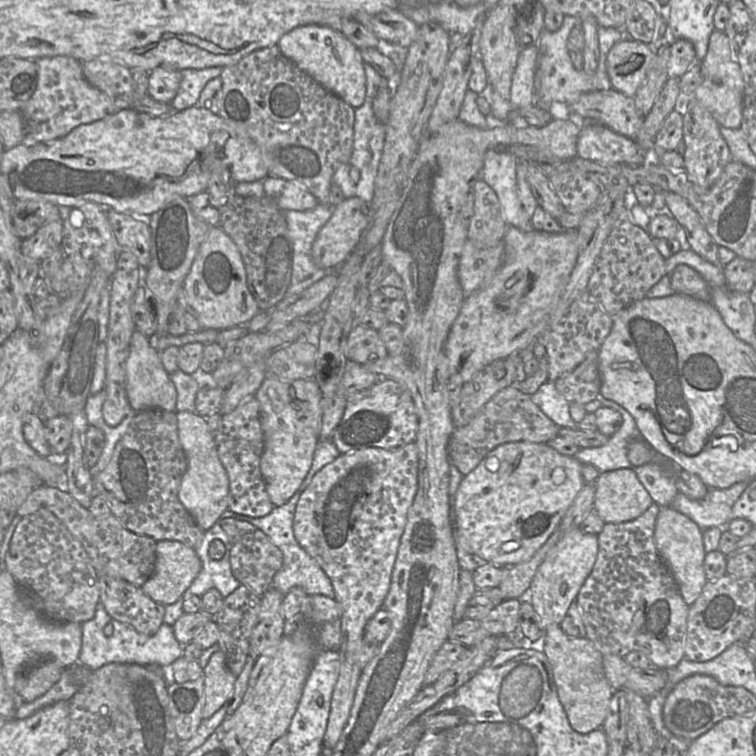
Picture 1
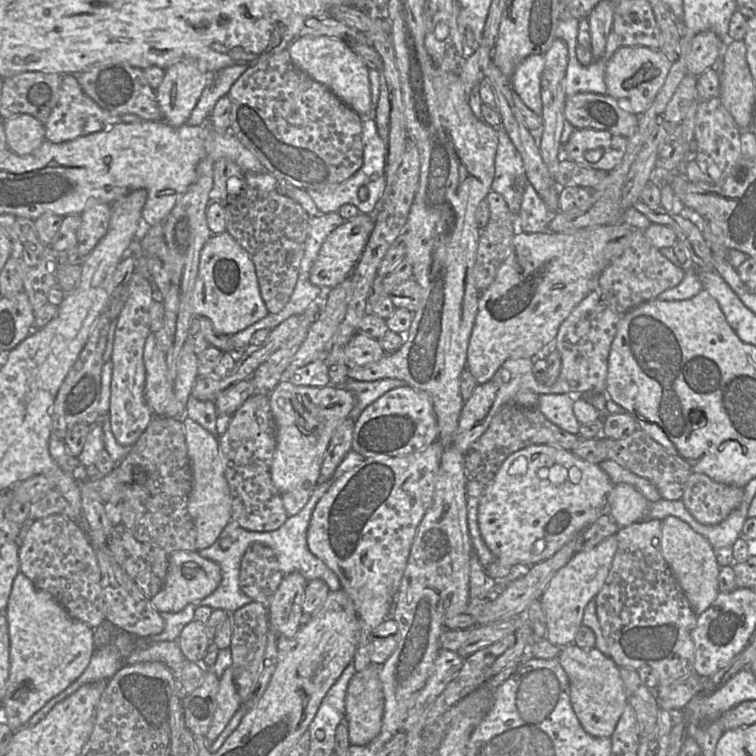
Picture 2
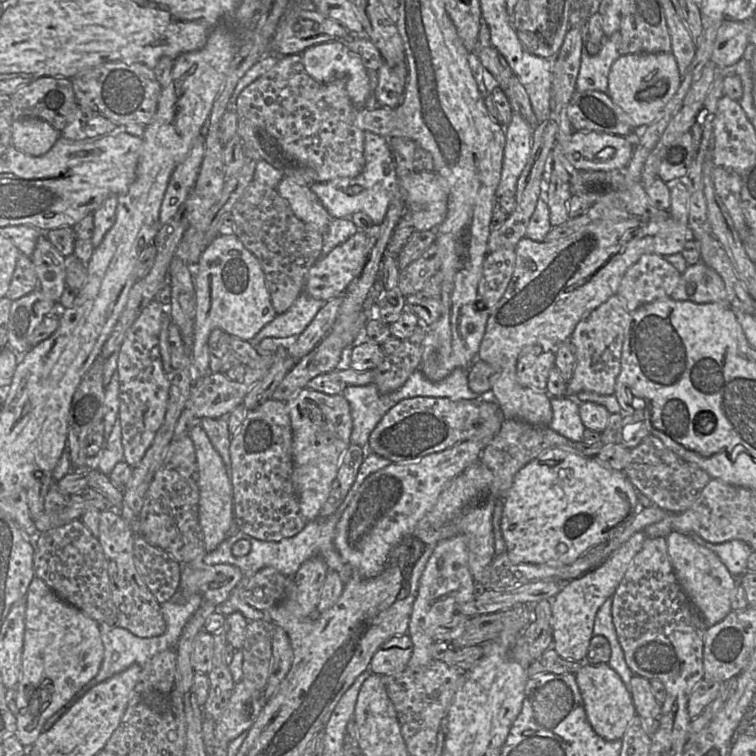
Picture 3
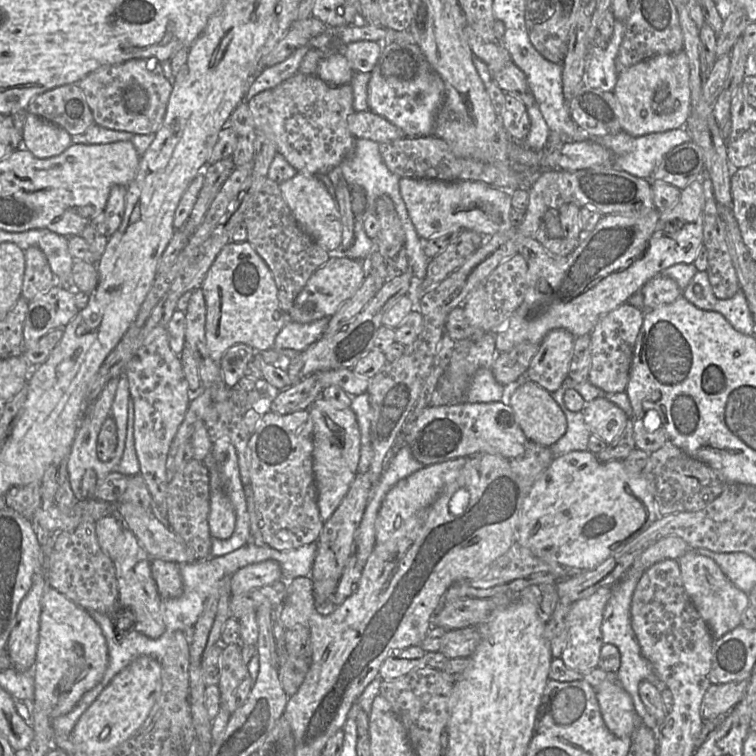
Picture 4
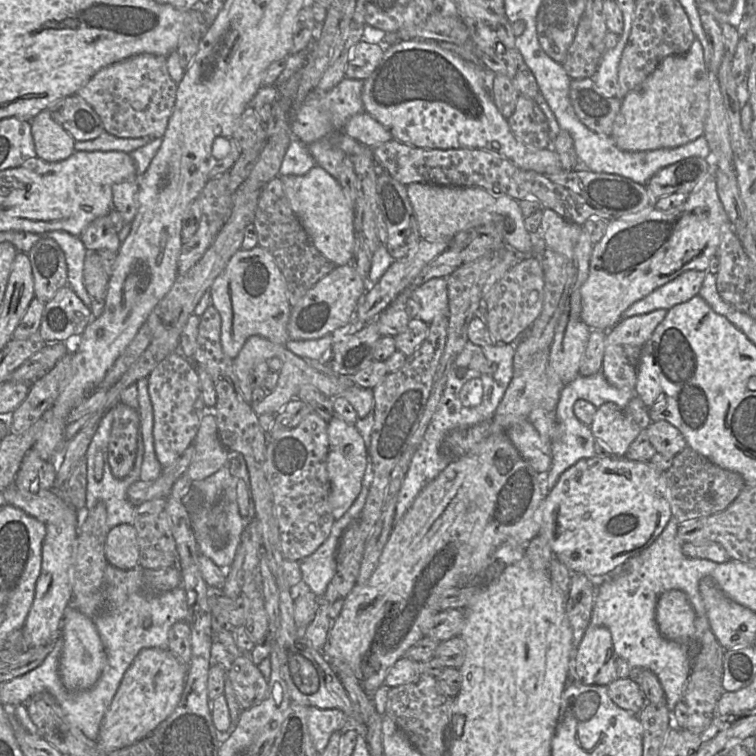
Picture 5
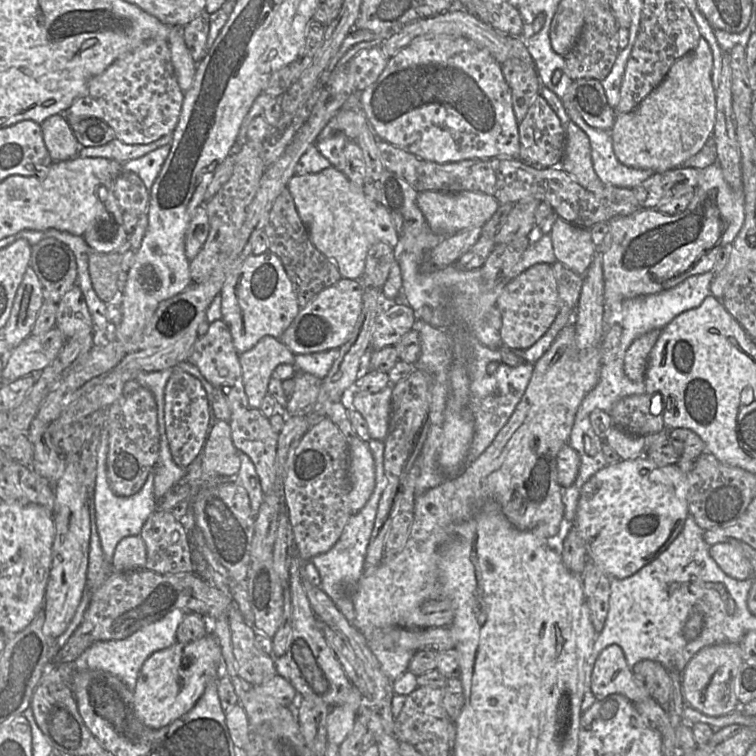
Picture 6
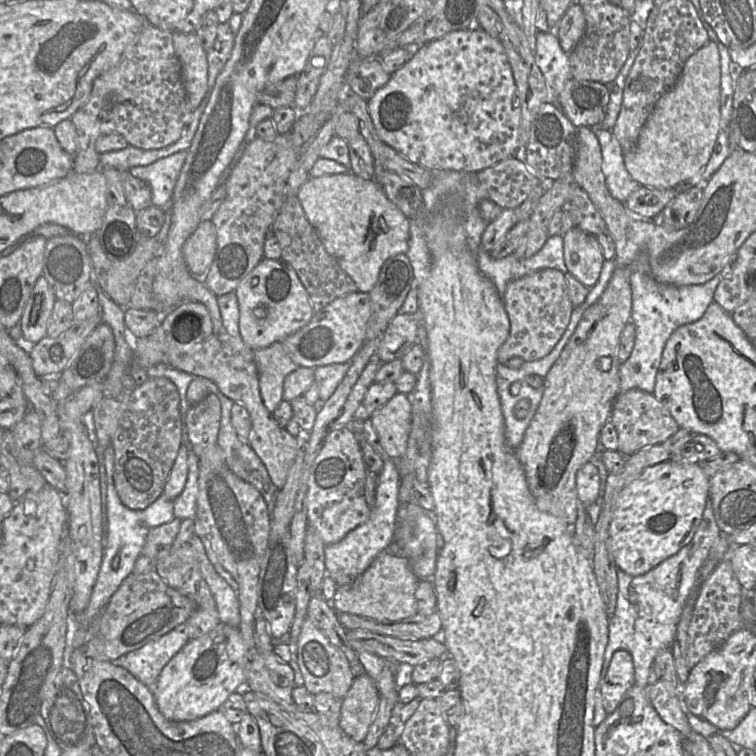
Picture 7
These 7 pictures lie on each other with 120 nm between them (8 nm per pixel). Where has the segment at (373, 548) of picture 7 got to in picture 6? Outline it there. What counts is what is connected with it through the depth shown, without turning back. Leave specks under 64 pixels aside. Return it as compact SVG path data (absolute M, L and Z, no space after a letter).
M370 438L367 443L375 462L375 490L367 504L361 510L352 514L337 543L328 552L317 555L311 559L311 562L320 575L320 589L333 601L339 612L350 622L352 622L354 618L354 608L349 596L345 592L345 589L348 583L355 582L359 577L361 577L366 569L365 559L368 547L372 541L381 493L387 487L387 480L383 466L384 443L374 438Z

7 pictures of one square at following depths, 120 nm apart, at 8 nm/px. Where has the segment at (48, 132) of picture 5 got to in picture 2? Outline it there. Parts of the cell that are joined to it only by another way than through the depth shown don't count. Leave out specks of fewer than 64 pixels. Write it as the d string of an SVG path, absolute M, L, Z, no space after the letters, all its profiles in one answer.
M19 114L4 121L9 149L17 155L28 155L45 142L44 124L30 114Z

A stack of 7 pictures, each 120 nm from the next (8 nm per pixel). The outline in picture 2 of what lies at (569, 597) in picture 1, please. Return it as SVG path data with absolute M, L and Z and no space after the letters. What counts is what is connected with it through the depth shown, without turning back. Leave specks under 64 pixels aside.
M612 535L589 550L576 552L553 576L539 599L547 624L545 638L551 644L559 648L574 644L576 634L583 625L585 607L602 589L616 550L617 539Z

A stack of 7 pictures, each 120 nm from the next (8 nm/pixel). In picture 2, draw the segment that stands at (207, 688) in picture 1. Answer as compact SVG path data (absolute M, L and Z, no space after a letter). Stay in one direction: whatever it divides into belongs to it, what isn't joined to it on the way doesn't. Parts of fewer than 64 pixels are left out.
M226 669L219 677L217 706L206 734L207 740L215 741L238 711L238 690L232 677L232 669Z

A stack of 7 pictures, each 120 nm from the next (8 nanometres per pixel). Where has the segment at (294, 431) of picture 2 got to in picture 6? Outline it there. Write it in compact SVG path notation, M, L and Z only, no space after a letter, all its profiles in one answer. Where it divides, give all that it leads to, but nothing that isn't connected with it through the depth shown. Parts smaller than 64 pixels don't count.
M358 436L349 437L349 501L353 513L369 501L376 487L375 462L368 443Z

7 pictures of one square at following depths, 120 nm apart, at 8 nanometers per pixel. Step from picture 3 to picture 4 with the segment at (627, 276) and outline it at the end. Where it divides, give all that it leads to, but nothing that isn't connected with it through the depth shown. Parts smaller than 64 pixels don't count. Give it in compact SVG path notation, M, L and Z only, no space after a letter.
M662 274L646 282L639 292L643 295L642 310L652 310L672 303L682 295L676 281Z

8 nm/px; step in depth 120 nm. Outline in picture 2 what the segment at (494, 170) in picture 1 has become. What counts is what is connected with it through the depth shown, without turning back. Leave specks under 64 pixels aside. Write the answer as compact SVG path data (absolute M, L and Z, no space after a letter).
M502 126L494 128L498 131L499 142L495 155L495 176L491 189L500 194L506 201L510 212L517 215L520 210L523 188L528 183L525 178L523 160L505 129Z

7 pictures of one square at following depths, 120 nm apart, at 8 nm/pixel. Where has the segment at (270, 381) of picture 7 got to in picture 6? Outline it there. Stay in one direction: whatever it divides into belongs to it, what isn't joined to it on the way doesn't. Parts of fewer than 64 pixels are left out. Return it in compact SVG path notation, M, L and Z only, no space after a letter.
M264 336L250 350L239 357L245 393L252 407L260 409L262 400L269 395L269 382L280 364L295 366L295 354L273 336Z

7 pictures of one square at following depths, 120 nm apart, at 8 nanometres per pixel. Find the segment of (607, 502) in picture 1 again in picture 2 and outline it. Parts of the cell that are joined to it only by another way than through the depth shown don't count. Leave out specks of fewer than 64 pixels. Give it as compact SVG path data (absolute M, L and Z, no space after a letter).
M627 483L614 484L607 496L609 516L619 527L646 518L650 502Z

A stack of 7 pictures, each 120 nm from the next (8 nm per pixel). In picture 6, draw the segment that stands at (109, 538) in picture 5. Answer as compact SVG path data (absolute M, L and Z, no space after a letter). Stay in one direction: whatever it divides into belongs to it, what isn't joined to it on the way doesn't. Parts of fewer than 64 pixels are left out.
M127 536L122 538L115 548L112 568L114 571L142 569L146 560L146 545L141 536Z

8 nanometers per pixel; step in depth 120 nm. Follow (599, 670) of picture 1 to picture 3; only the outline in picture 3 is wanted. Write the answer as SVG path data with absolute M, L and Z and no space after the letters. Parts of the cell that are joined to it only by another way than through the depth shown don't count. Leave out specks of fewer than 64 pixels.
M584 662L575 674L587 719L593 730L608 741L621 740L628 725L636 716L631 695L619 675L605 663Z

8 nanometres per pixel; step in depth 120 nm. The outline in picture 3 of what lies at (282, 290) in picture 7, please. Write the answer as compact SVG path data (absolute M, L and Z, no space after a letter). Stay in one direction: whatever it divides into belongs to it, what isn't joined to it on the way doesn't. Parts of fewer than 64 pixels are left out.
M218 235L203 251L195 276L196 317L191 359L195 383L210 373L209 336L218 328L228 335L250 341L277 316L257 257L236 235Z

